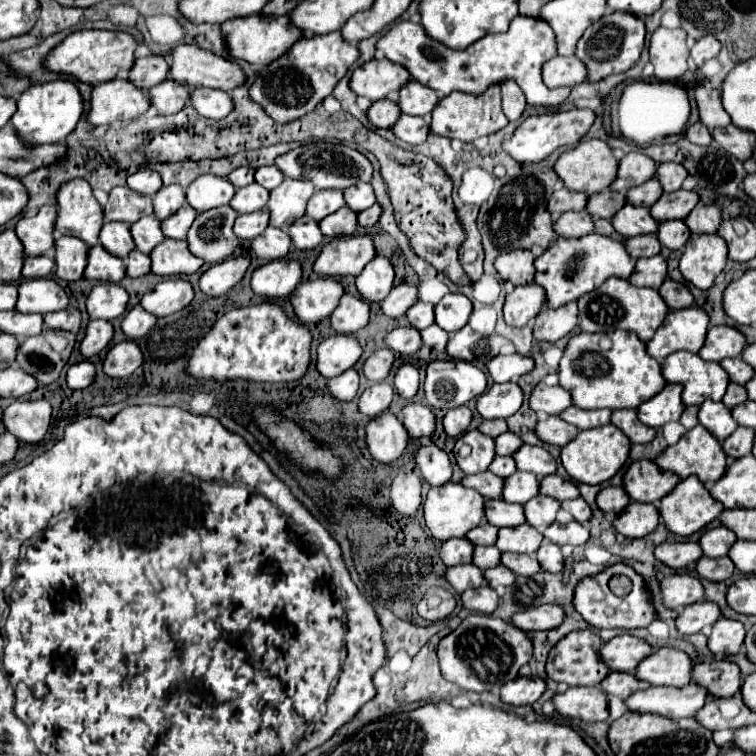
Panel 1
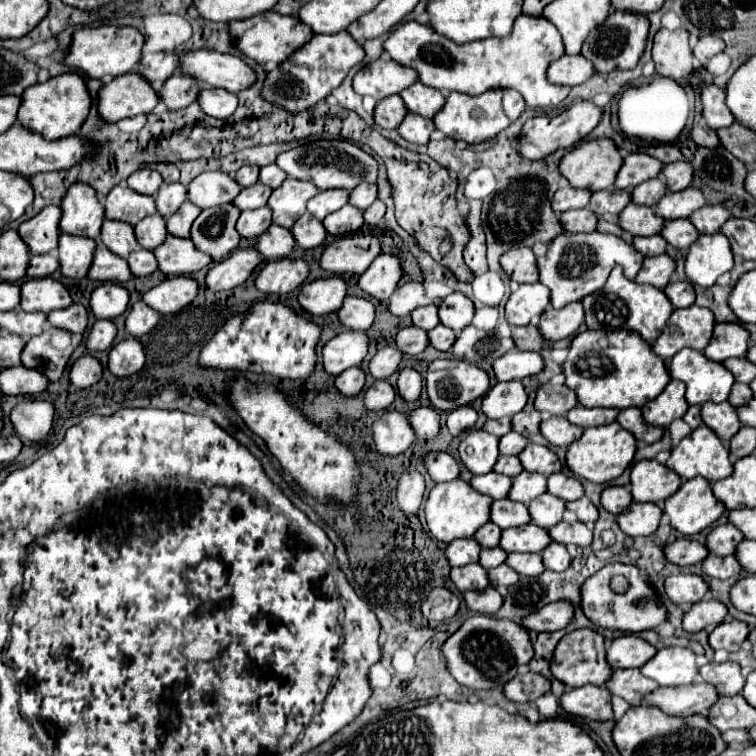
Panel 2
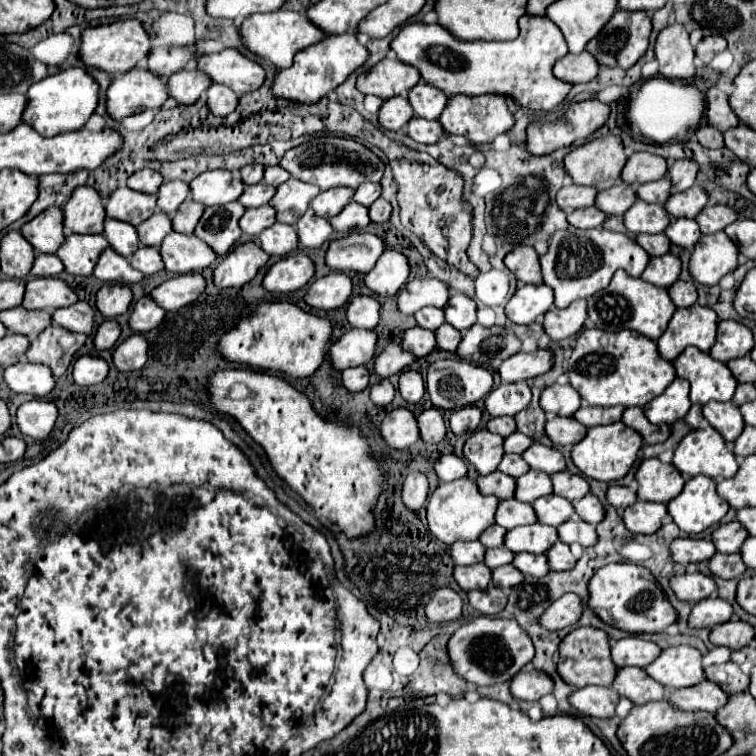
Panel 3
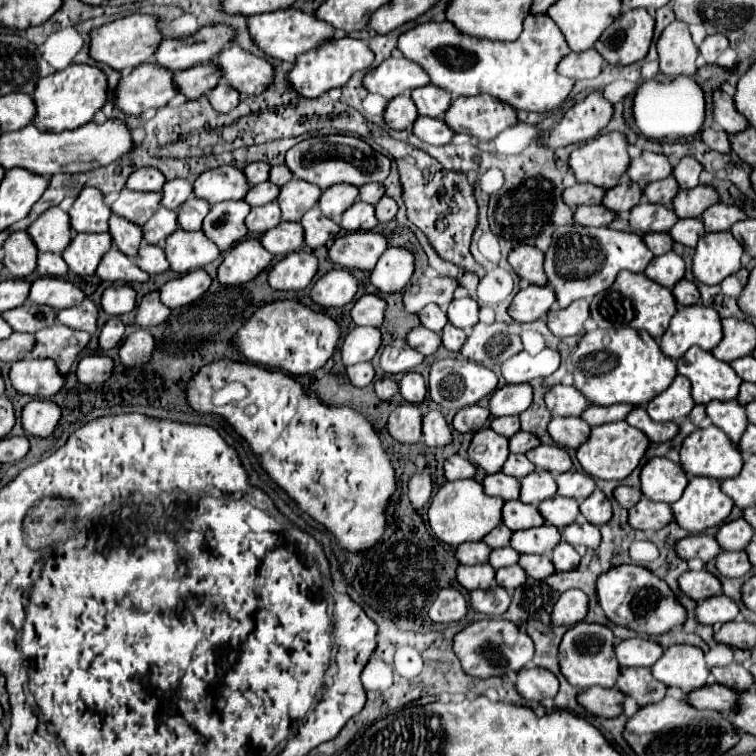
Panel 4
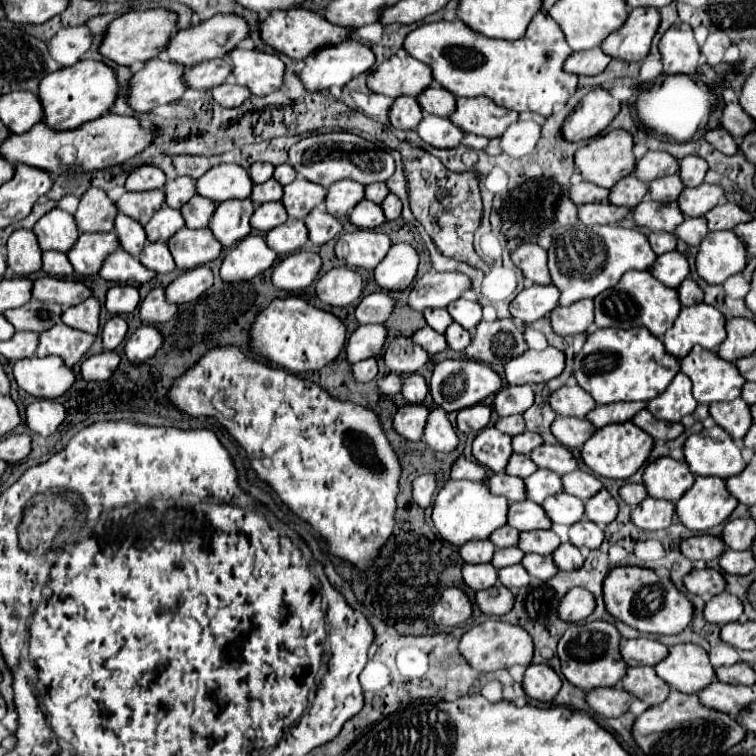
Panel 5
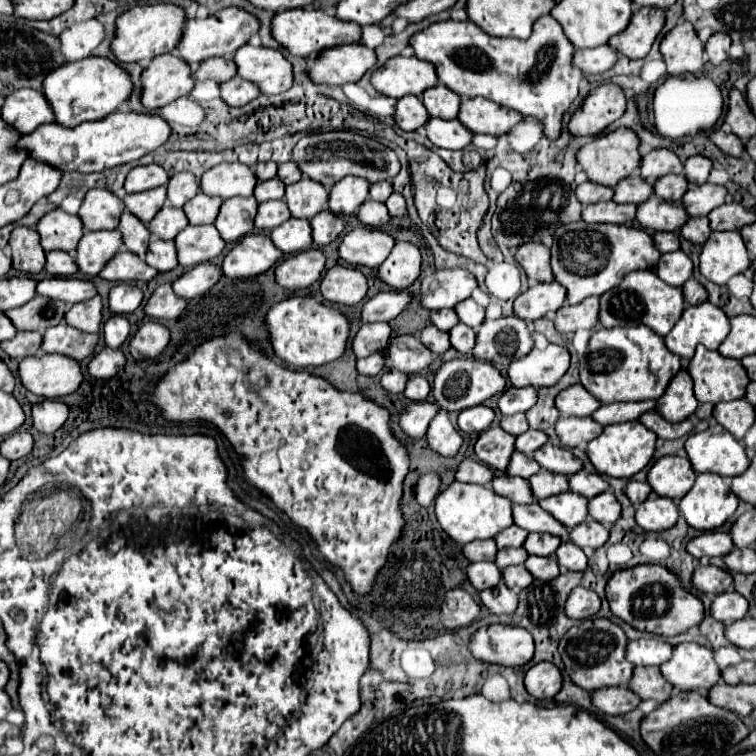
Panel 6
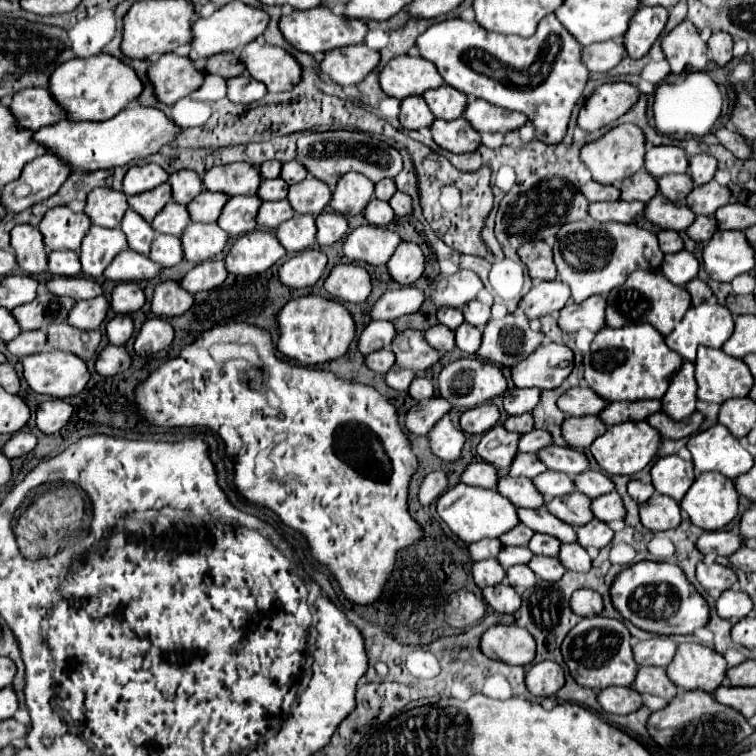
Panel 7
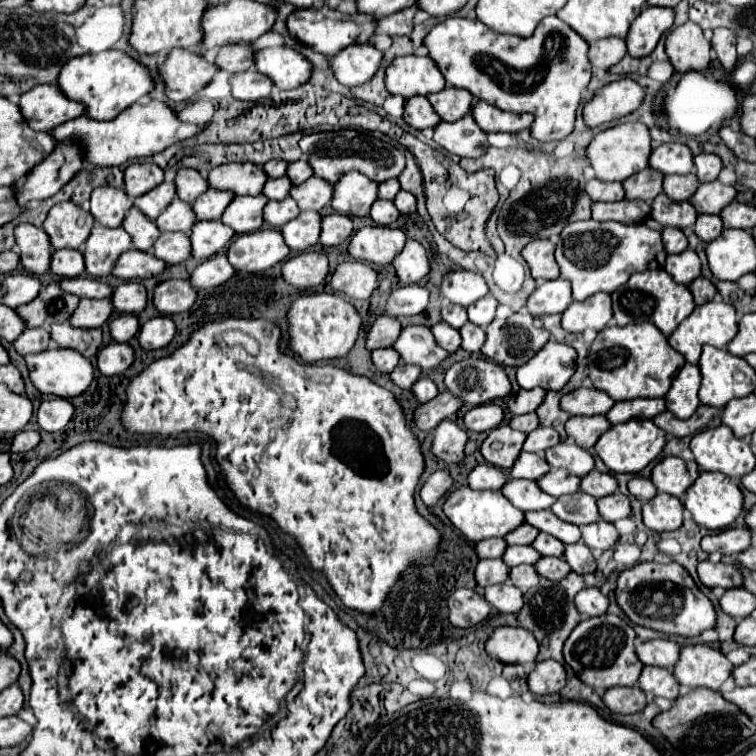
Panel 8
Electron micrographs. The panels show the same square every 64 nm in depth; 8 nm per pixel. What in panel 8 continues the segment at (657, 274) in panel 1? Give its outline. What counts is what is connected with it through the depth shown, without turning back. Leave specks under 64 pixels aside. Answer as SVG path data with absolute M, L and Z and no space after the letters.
M684 250L674 256L666 256L664 270L678 282L678 284L690 284L700 276L700 258L694 250Z

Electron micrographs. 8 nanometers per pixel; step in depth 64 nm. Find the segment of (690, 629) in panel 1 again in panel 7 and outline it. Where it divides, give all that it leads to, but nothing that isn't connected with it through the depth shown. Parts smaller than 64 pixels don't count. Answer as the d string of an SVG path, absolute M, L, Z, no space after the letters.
M726 590L716 602L716 612L724 620L738 622L752 612L752 600L742 590Z

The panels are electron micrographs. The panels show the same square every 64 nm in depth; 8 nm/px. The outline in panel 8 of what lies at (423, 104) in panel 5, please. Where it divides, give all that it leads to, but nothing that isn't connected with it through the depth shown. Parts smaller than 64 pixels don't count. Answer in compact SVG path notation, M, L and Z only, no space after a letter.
M444 86L440 92L428 94L426 98L430 100L434 112L442 120L446 120L446 122L460 120L472 108L472 96L470 96L470 92L454 88L454 86Z

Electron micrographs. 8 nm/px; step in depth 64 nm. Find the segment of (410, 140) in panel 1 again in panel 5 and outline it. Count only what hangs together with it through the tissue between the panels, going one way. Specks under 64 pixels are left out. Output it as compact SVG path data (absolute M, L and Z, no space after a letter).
M422 116L420 124L416 126L418 136L436 148L454 148L464 138L464 132L460 128L454 128L448 118L438 116Z

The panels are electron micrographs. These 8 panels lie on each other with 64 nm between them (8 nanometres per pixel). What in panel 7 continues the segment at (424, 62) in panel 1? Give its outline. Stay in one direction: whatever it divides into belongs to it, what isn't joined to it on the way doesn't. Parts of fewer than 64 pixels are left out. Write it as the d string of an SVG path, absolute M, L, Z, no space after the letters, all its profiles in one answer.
M554 14L544 16L536 28L536 34L530 38L492 34L492 32L486 32L478 22L466 22L460 18L442 20L438 24L432 24L424 34L420 34L416 38L416 46L422 58L436 64L438 74L448 86L456 88L468 98L482 98L506 110L516 110L526 114L534 122L538 138L548 144L558 144L564 138L572 108L576 100L582 96L584 84L590 74L586 72L586 68L582 68L580 44L566 32L566 28L558 22Z

